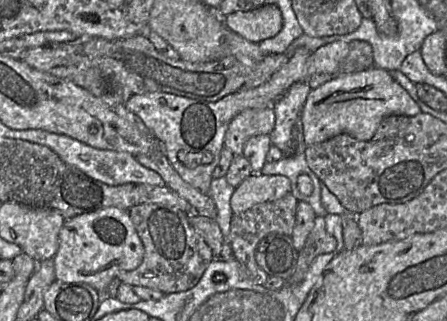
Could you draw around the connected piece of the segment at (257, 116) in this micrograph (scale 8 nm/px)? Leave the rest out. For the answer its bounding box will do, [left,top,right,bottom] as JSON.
[224,107,275,155]

